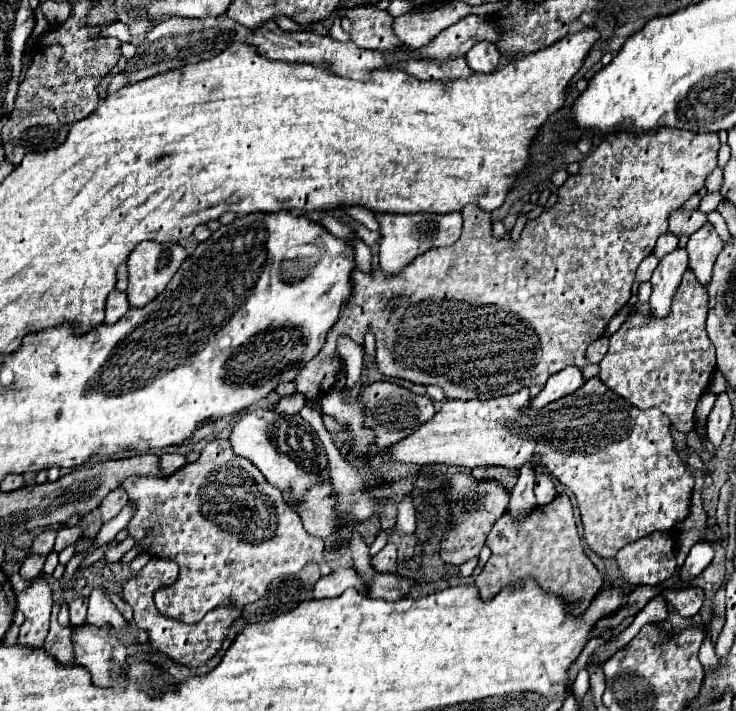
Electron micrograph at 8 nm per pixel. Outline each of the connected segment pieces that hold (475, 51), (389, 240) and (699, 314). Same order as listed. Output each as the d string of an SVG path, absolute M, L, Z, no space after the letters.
M478 42L466 52L466 64L480 74L490 74L496 70L500 60L500 50L494 42Z
M460 212L450 214L376 214L380 222L380 270L386 276L402 272L416 256L428 252L430 248L450 246L460 237L463 218Z
M688 268L684 272L682 284L676 290L674 306L670 316L664 320L650 316L630 316L616 334L610 336L608 354L602 358L598 378L618 396L628 400L638 408L660 408L672 422L672 426L684 434L688 434L694 426L694 408L700 394L706 390L712 372L716 368L716 352L714 344L706 334L706 288L696 280L694 272Z

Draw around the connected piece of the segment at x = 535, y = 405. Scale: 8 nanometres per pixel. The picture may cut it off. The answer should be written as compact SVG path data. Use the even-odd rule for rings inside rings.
M568 366L556 374L552 374L546 382L546 386L540 390L538 396L534 396L528 404L526 410L522 412L528 412L528 410L540 410L544 408L546 404L566 396L566 394L572 394L574 390L578 390L582 386L584 378L582 378L582 372L576 368L576 366Z

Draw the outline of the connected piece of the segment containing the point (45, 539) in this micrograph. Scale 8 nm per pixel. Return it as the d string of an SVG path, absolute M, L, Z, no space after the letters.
M44 530L42 534L38 534L32 540L32 546L28 550L28 556L46 556L48 552L52 552L54 538L56 538L56 532L54 530Z

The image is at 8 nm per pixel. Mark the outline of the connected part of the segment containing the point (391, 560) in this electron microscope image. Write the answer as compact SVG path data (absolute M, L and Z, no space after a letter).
M386 544L376 556L372 556L372 566L378 572L396 572L396 546Z

